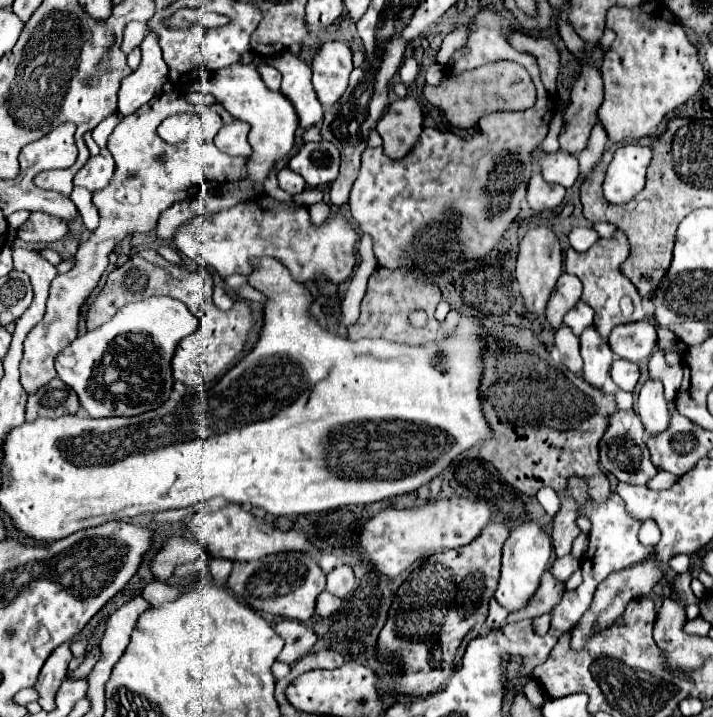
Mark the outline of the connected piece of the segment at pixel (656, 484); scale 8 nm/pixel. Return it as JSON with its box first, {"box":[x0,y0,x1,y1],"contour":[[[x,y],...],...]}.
{"box":[647,471,677,491],"contour":[[[659,471],[653,479],[647,481],[647,487],[649,487],[649,489],[655,489],[655,491],[663,491],[663,489],[671,489],[675,481],[677,481],[675,475],[669,475],[669,473]]]}

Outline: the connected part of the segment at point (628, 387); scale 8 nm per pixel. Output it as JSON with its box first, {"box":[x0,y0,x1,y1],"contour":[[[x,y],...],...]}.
{"box":[611,359,639,391],"contour":[[[615,359],[613,367],[611,367],[611,379],[615,381],[615,385],[623,391],[633,391],[639,379],[639,369],[635,363],[631,361],[623,361],[623,359]]]}

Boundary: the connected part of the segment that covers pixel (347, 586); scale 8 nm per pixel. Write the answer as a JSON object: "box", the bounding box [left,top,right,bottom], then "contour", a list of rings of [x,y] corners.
{"box":[327,565,355,597],"contour":[[[339,565],[327,575],[327,591],[335,597],[345,597],[349,591],[355,589],[355,575],[349,565]]]}

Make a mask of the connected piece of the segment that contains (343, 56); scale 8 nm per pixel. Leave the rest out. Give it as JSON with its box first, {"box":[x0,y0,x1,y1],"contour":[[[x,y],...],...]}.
{"box":[311,41,353,109],"contour":[[[341,41],[325,43],[315,55],[311,69],[313,89],[323,109],[327,109],[345,93],[345,87],[349,83],[349,73],[353,71],[349,45]]]}

